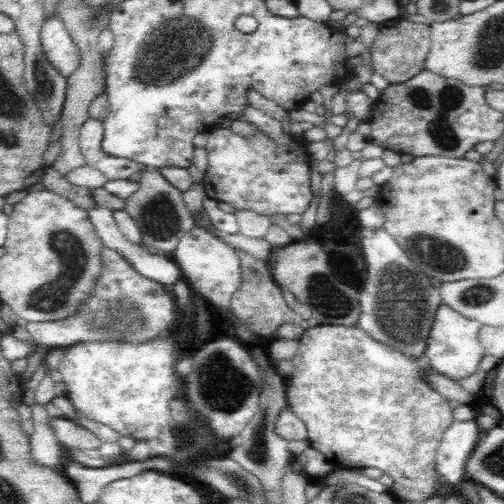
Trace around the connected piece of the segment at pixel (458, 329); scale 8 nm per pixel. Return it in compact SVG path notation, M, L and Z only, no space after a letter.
M444 303L438 306L424 352L424 361L435 371L445 374L459 383L465 384L479 374L478 364L484 358L484 349L479 341L481 323L462 316Z

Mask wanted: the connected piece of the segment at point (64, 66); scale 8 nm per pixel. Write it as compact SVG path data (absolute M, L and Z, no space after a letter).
M54 14L44 21L40 31L44 55L52 67L68 79L80 66L78 48L64 23Z

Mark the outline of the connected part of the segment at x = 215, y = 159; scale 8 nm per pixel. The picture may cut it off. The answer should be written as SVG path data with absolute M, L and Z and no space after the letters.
M248 105L242 119L250 124L251 137L242 137L228 128L207 133L208 166L201 181L205 195L227 202L234 210L251 210L262 216L303 214L313 199L306 138L284 133L281 122Z

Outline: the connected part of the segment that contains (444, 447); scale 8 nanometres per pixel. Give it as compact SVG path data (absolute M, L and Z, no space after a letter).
M476 420L454 421L439 442L435 462L448 482L459 484L464 476L465 462L482 430Z

